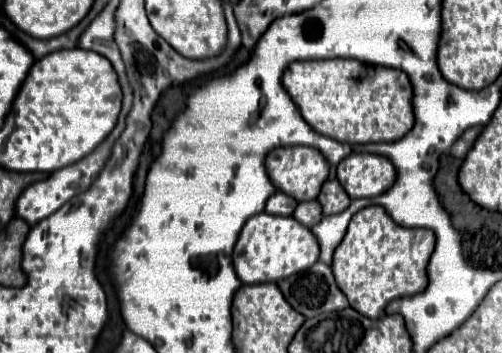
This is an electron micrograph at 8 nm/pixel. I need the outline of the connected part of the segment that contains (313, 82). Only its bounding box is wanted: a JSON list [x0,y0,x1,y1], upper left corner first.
[283,59,415,143]

